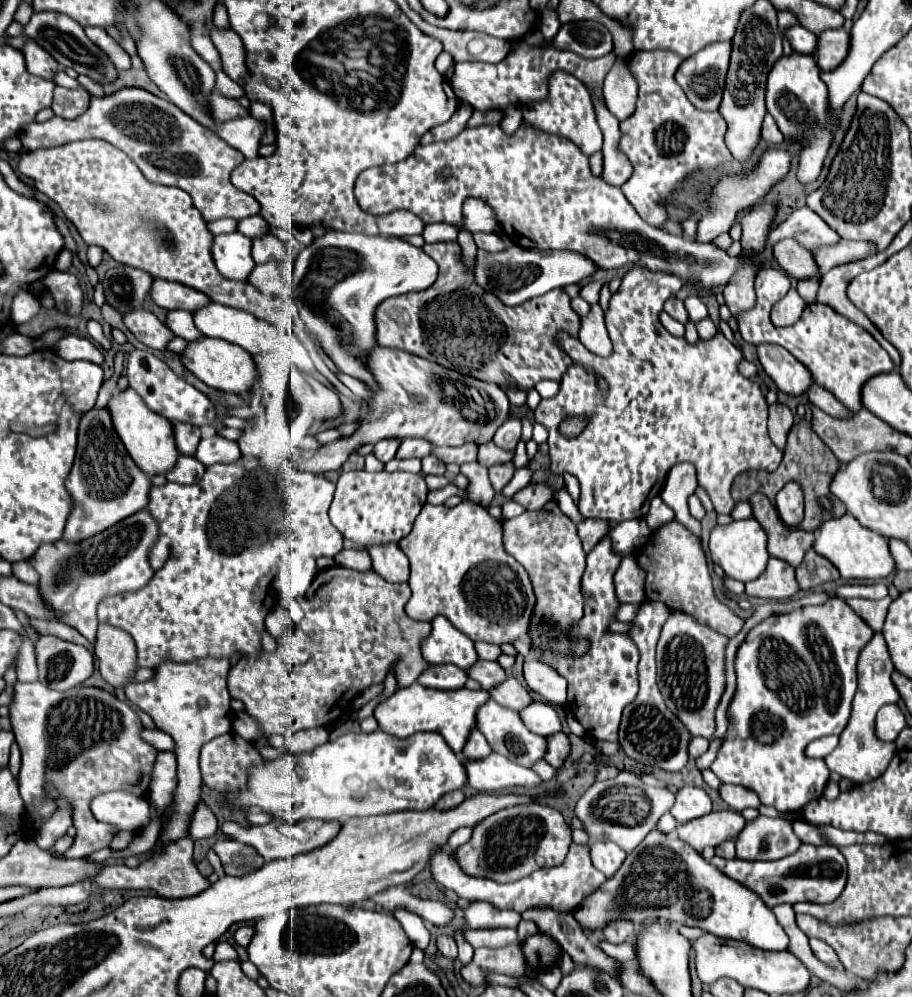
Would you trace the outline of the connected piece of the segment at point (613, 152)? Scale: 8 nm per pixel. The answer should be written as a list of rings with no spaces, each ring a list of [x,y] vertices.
[[[591,87],[588,91],[595,107],[597,123],[603,131],[603,175],[601,177],[605,183],[613,187],[621,187],[631,177],[633,167],[631,167],[631,161],[619,151],[619,139],[621,139],[619,121],[615,115],[611,115],[607,105]]]

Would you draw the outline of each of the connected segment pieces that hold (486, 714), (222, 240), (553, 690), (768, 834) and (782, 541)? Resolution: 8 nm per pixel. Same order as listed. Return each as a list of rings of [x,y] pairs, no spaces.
[[[489,699],[487,703],[483,703],[483,707],[479,707],[479,711],[475,715],[475,727],[485,735],[487,743],[491,745],[491,749],[495,753],[505,755],[511,761],[517,761],[523,767],[531,767],[533,763],[537,763],[539,759],[543,759],[545,737],[539,737],[533,731],[529,731],[523,725],[523,721],[519,719],[519,713],[517,711],[505,709],[499,703],[495,703],[493,699]]]
[[[239,231],[217,235],[211,245],[211,257],[219,273],[233,281],[245,281],[255,267],[251,259],[251,239]]]
[[[535,657],[525,661],[525,681],[531,691],[541,695],[551,705],[565,705],[567,681],[549,665]]]
[[[761,815],[745,825],[735,845],[739,859],[773,861],[795,853],[801,843],[799,837],[793,833],[789,821]]]
[[[755,493],[749,497],[749,505],[753,509],[753,517],[761,523],[763,531],[767,533],[767,551],[771,557],[783,559],[791,567],[797,567],[815,535],[811,531],[803,531],[797,527],[787,527],[781,519],[777,509],[763,493]]]

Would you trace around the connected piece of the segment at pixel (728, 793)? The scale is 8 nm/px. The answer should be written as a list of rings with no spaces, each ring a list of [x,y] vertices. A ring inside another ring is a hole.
[[[721,785],[719,789],[721,799],[735,811],[743,811],[747,807],[759,807],[759,797],[753,791],[747,791],[745,787],[733,787],[733,785]]]

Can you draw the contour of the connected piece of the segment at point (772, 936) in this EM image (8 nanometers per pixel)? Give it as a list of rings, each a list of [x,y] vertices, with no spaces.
[[[657,829],[635,847],[619,871],[589,893],[573,911],[573,917],[585,931],[603,931],[609,923],[625,919],[643,923],[647,919],[669,919],[681,925],[705,929],[721,939],[743,941],[763,951],[787,951],[789,939],[773,911],[741,883],[727,879],[717,867],[705,861],[681,839],[671,839]]]

